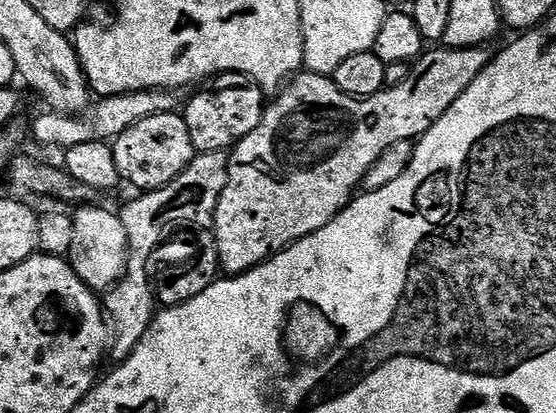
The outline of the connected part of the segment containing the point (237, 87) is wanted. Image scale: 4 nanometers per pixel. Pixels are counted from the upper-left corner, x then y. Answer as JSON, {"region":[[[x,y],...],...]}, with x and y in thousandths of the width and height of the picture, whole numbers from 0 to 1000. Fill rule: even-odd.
{"region":[[[397,177],[367,213],[374,211],[349,228],[340,245],[336,237],[327,264],[335,310],[342,317],[342,346],[349,346],[354,370],[415,363],[464,308],[478,262],[478,228],[442,177]]]}

